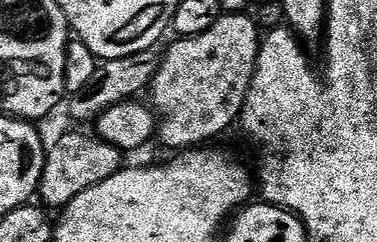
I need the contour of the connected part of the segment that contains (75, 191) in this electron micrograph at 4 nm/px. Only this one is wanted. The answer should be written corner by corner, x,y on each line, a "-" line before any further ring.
92,132
89,133
65,133
54,145
52,142
48,146
39,197
46,201
44,204
50,210
51,208
57,209
56,211
64,210
65,206
71,203
71,199
75,199
75,195
83,195
87,187
95,187
95,183
103,183
103,179
111,179
111,175
122,169
122,150
102,141

